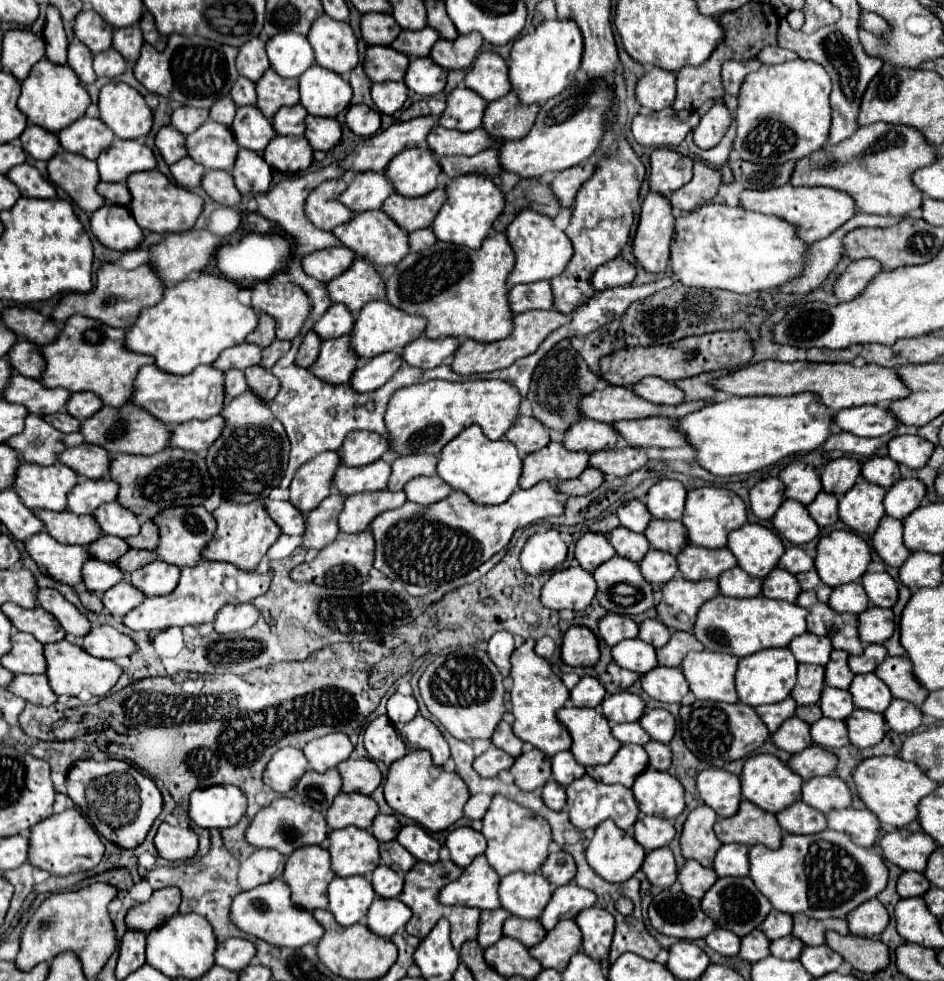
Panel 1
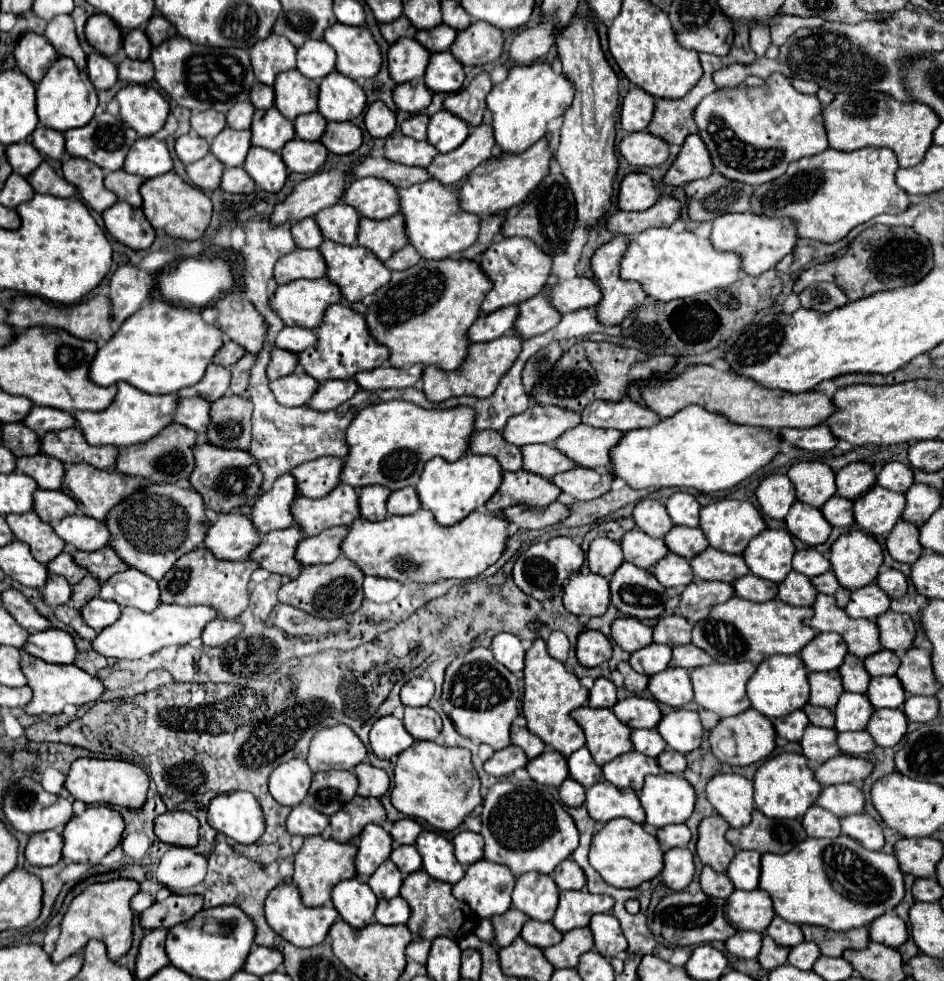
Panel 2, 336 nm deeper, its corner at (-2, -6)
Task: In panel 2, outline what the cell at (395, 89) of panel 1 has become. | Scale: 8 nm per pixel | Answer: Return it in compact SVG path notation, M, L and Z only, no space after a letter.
M411 80L411 82L403 82L395 86L393 92L393 102L399 110L409 112L409 114L417 114L421 110L425 110L431 102L431 90L425 88L423 80Z

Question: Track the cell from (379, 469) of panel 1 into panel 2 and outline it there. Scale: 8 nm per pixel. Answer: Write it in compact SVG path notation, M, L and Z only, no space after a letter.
M337 484L323 498L295 498L291 508L295 522L303 528L303 536L307 538L333 526L351 524L359 518L359 496L349 484Z

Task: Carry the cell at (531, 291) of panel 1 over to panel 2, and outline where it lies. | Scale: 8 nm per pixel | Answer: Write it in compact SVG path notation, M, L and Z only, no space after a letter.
M499 308L499 312L491 312L487 316L479 316L475 324L469 328L469 340L473 342L489 342L495 338L501 338L503 334L509 334L509 330L515 326L515 320L519 318L519 308Z

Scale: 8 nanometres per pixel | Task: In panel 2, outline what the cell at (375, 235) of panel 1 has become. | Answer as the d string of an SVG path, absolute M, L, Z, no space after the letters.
M325 240L319 246L319 250L327 262L327 278L339 284L343 292L343 300L347 300L349 304L363 300L367 294L373 294L383 284L387 284L387 280L391 280L391 270L369 248L345 246L345 244L335 244L331 240Z

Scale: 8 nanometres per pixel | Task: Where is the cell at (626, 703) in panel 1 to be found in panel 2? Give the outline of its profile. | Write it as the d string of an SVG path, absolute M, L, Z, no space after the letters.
M631 696L613 706L613 714L627 724L631 730L635 728L655 728L661 720L661 712L657 704L649 698Z

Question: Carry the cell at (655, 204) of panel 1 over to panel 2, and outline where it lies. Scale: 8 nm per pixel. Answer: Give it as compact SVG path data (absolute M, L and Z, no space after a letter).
M615 234L613 240L607 242L607 244L603 244L603 246L593 254L593 258L591 258L591 268L593 268L593 272L595 272L595 282L599 284L599 288L601 288L601 292L603 292L603 300L601 300L599 306L597 306L597 316L599 316L599 322L603 322L603 324L607 324L607 326L609 326L609 324L621 324L623 318L625 318L631 310L635 310L637 306L641 306L641 304L645 302L645 298L647 298L647 294L645 294L645 290L643 290L643 286L641 286L639 282L623 280L623 278L619 276L621 258L623 258L623 254L625 254L627 248L629 248L627 244L629 244L629 238L627 238L627 236Z

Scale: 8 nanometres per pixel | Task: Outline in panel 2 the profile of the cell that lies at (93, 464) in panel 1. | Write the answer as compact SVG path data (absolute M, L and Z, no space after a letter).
M35 454L35 456L27 456L27 458L19 458L17 470L35 478L39 488L43 488L43 490L61 490L63 488L65 464L51 456Z

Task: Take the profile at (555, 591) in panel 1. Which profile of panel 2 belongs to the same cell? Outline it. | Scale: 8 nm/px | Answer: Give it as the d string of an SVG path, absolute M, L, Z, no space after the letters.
M573 574L563 588L563 604L575 616L601 616L609 606L609 580L599 574Z

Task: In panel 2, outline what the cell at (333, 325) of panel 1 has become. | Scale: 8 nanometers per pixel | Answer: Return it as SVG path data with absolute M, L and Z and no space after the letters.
M285 326L279 336L277 336L277 346L291 350L291 352L303 352L303 348L311 348L317 344L317 334L315 330L309 328L295 328L295 326Z

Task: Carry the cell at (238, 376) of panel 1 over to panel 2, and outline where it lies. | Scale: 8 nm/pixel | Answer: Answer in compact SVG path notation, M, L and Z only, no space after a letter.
M201 396L181 398L175 414L175 422L185 424L187 428L195 430L199 436L205 436L211 424L211 402L207 402Z

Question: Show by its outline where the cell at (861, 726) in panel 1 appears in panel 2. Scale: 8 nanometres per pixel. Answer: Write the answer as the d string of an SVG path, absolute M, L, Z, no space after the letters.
M875 710L869 718L867 732L873 736L877 746L895 746L907 732L907 716L897 710Z

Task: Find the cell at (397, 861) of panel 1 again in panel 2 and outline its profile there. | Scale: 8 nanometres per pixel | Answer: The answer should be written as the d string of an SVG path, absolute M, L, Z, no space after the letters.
M397 846L391 852L391 860L401 870L403 876L407 876L407 874L411 874L411 872L421 868L421 856L413 846Z

